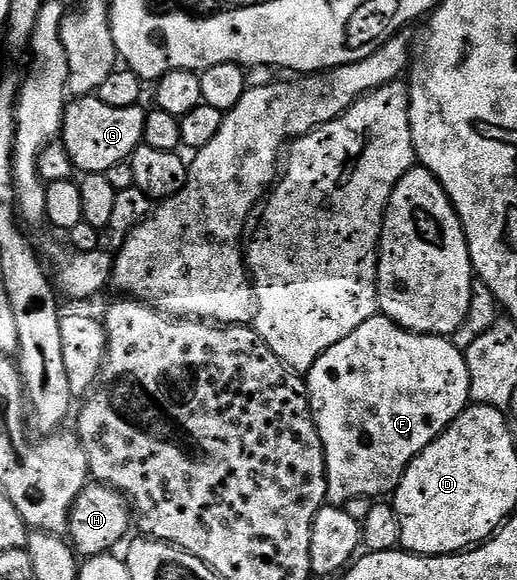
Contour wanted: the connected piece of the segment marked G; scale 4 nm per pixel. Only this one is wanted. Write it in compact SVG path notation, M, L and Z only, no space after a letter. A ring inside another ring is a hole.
M96 95L75 96L62 114L60 140L68 151L79 174L106 173L108 167L129 161L130 156L144 142L144 123L147 110L141 104L132 107L108 107Z

